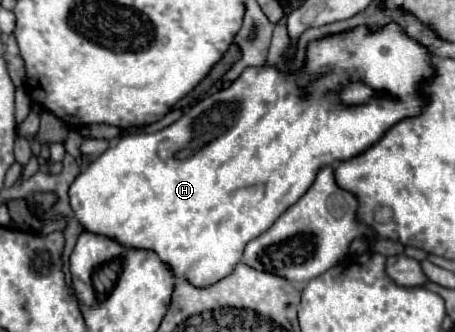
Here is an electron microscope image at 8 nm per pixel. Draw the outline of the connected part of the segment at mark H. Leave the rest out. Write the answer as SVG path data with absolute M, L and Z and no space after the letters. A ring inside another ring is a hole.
M386 23L380 29L372 31L366 25L342 31L342 33L334 33L334 35L326 35L322 39L310 41L306 45L306 63L300 71L296 73L282 73L276 67L264 65L264 67L248 67L242 71L242 75L228 87L222 89L202 101L198 101L188 113L184 113L176 123L172 123L170 127L156 131L156 133L138 133L138 135L126 135L120 137L116 143L110 145L108 151L104 151L100 157L96 157L70 185L70 205L72 211L76 213L76 219L82 223L82 229L92 231L92 233L100 233L106 237L112 237L116 241L120 241L126 247L132 249L152 249L160 255L160 259L164 263L168 263L172 267L172 273L178 279L186 279L196 287L208 287L220 279L224 279L226 275L230 275L230 271L234 271L234 267L238 265L238 261L242 259L242 251L246 247L246 243L250 239L256 239L258 235L262 235L290 205L294 205L312 185L316 173L332 163L338 161L346 161L352 159L356 155L360 155L362 151L366 151L368 147L372 147L394 123L398 123L400 119L406 117L414 117L422 113L422 107L426 105L426 99L422 95L420 85L428 79L434 77L434 65L430 63L430 49L426 45L422 45L416 39L410 39L406 35L406 31L396 25L396 23ZM354 73L358 75L356 79L362 81L364 85L368 85L376 97L374 103L364 103L364 105L344 105L336 95L342 91L342 81L344 79L354 79Z

